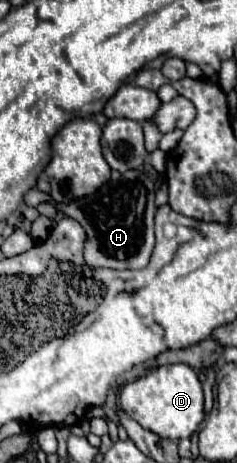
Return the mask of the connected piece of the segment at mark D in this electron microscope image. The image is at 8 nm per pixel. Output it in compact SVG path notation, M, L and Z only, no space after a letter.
M187 364L159 366L147 376L127 384L119 394L119 406L143 428L175 442L197 432L205 418L203 388L197 374Z

